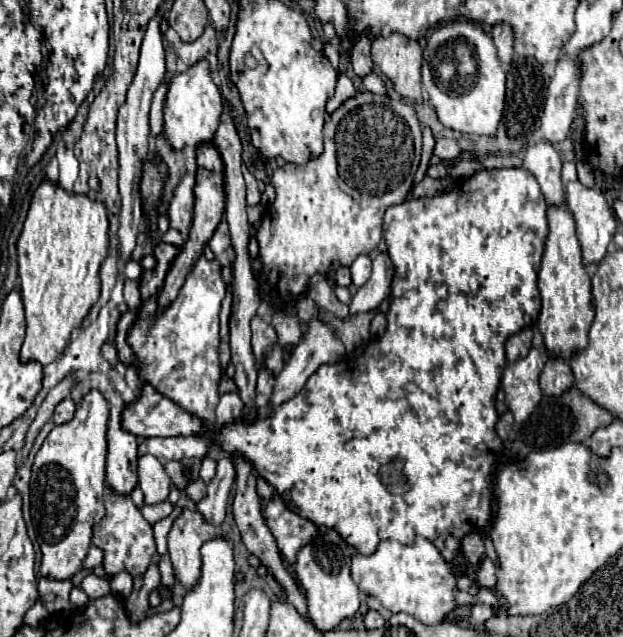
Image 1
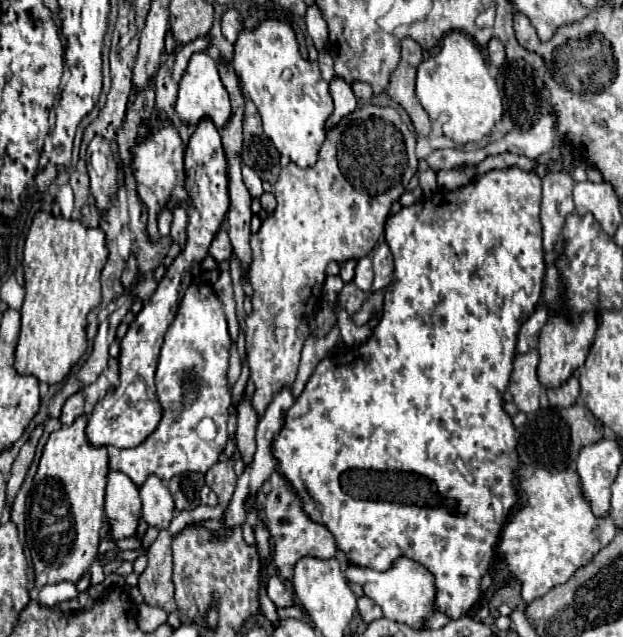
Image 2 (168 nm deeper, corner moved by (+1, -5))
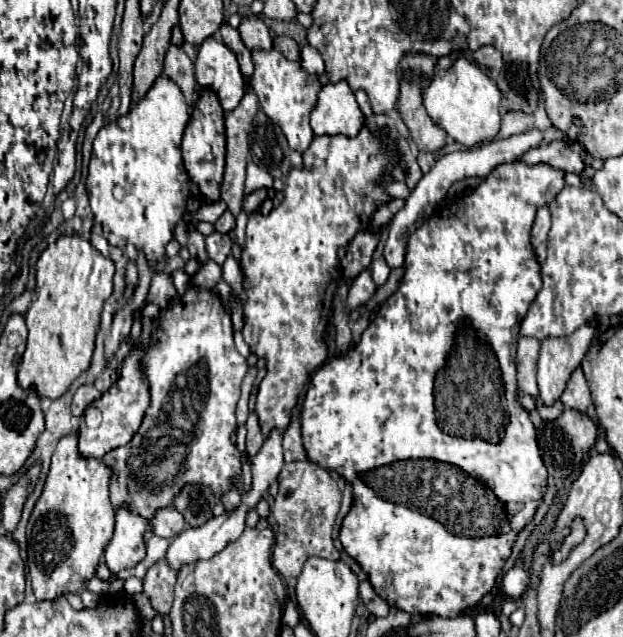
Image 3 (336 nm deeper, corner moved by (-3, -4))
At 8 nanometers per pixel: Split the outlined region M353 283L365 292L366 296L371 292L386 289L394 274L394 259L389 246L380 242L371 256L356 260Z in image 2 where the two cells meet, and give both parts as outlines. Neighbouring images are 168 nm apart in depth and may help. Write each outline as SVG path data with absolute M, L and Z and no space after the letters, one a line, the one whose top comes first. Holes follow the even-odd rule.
M380 242L371 253L372 267L374 273L372 291L386 289L394 274L394 259L389 246Z
M365 256L360 260L356 260L355 274L353 278L353 283L355 283L358 288L365 292L366 296L370 295L374 280L374 273L372 267L372 257Z

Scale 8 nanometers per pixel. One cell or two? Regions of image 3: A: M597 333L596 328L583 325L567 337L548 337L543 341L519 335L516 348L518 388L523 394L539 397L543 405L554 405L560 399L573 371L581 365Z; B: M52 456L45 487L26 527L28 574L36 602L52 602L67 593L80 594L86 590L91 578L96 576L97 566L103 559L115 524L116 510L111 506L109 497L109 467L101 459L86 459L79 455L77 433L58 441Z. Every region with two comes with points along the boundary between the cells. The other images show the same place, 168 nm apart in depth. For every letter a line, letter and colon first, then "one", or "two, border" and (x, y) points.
A: two, border (540, 341), (535, 367), (538, 396)
B: one

